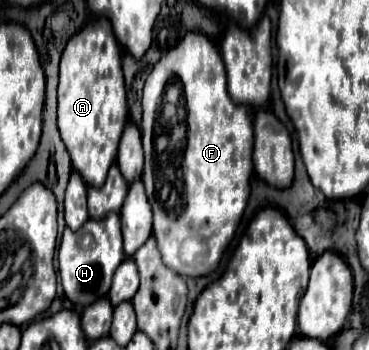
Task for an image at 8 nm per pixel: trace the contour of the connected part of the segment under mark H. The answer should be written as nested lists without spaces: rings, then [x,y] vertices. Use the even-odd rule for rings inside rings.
[[[109,213],[103,219],[89,219],[75,235],[75,231],[65,229],[61,247],[59,247],[59,275],[63,283],[65,295],[79,307],[85,307],[87,303],[93,303],[99,297],[105,297],[109,287],[111,287],[111,277],[119,263],[125,259],[123,253],[123,239],[121,239],[121,225],[119,225],[119,215]],[[83,233],[93,235],[93,247],[79,251],[77,249],[77,237]]]

